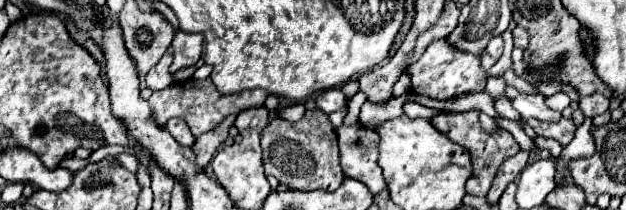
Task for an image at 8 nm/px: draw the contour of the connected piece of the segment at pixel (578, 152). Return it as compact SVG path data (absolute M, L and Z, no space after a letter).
M585 119L577 133L575 133L575 139L561 151L559 155L559 161L557 161L557 173L555 173L555 183L557 187L565 185L567 179L565 179L565 173L569 171L569 161L573 159L583 159L587 155L593 155L593 149L595 149L595 143L593 143L593 135L591 135L591 119Z

